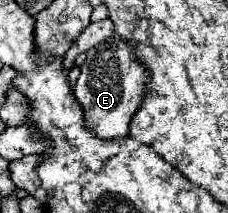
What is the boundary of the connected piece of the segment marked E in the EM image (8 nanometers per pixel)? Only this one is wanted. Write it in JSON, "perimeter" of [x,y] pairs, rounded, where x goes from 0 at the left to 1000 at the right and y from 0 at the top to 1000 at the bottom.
{"perimeter":[[[491,164],[482,183],[377,249],[377,286],[351,315],[351,333],[360,343],[333,380],[325,455],[368,512],[368,568],[386,615],[404,615],[430,653],[553,653],[570,634],[561,577],[614,502],[632,399],[649,380],[649,352],[614,324],[588,239],[518,164]]]}

